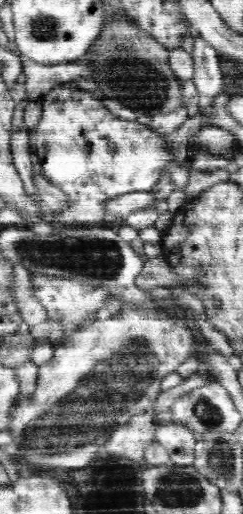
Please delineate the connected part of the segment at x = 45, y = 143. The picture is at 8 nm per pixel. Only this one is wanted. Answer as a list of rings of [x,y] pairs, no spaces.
[[[60,83],[45,93],[41,122],[35,127],[35,153],[40,160],[43,176],[50,184],[59,188],[66,198],[66,203],[53,214],[54,222],[59,226],[93,226],[101,220],[111,219],[107,214],[107,202],[121,195],[135,192],[150,192],[162,179],[169,177],[173,189],[184,190],[189,181],[187,162],[177,163],[169,153],[165,139],[157,131],[139,122],[129,122],[117,118],[103,106],[93,92],[73,88]]]

